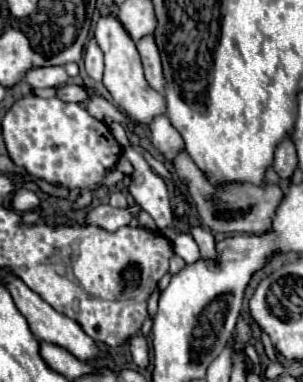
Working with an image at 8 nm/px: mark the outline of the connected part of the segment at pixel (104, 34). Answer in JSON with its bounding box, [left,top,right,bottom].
[95,16,165,124]

